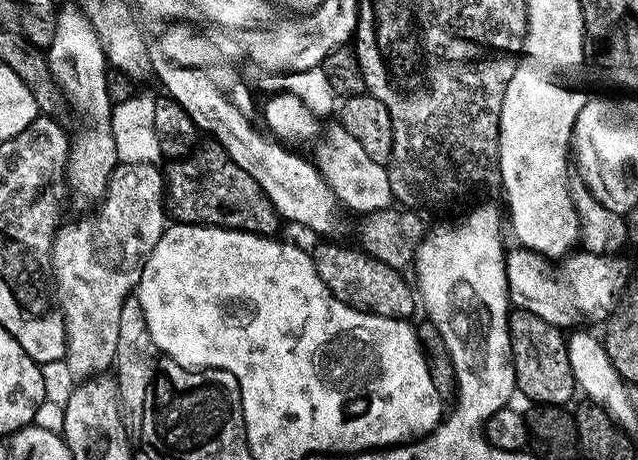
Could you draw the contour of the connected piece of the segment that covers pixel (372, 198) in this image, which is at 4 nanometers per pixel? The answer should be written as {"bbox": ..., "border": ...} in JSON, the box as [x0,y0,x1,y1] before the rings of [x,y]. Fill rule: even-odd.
{"bbox":[317,124,395,216],"border":[[[342,124],[326,127],[327,142],[319,146],[319,160],[317,167],[323,175],[324,180],[331,186],[338,201],[348,206],[351,210],[356,210],[359,216],[376,214],[382,210],[392,209],[395,198],[395,190],[391,187],[391,174],[388,167],[377,160],[369,160],[369,152],[349,136],[349,132]]]}

